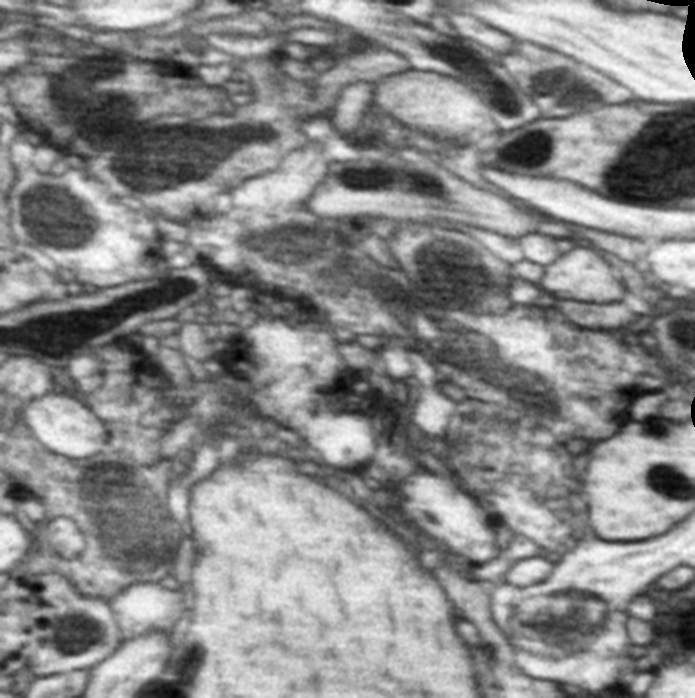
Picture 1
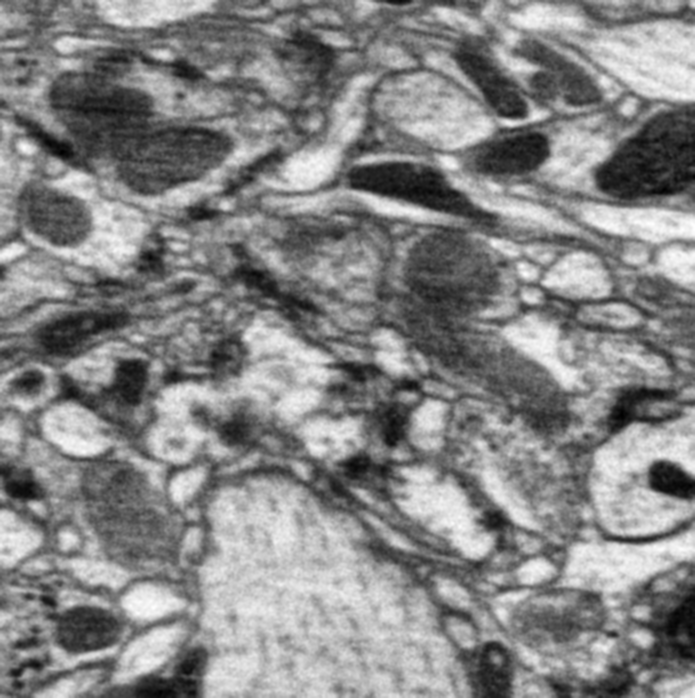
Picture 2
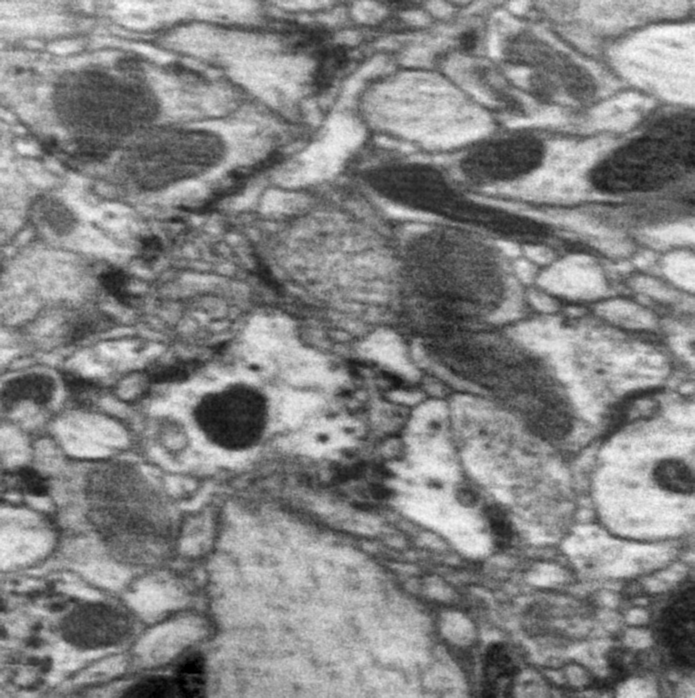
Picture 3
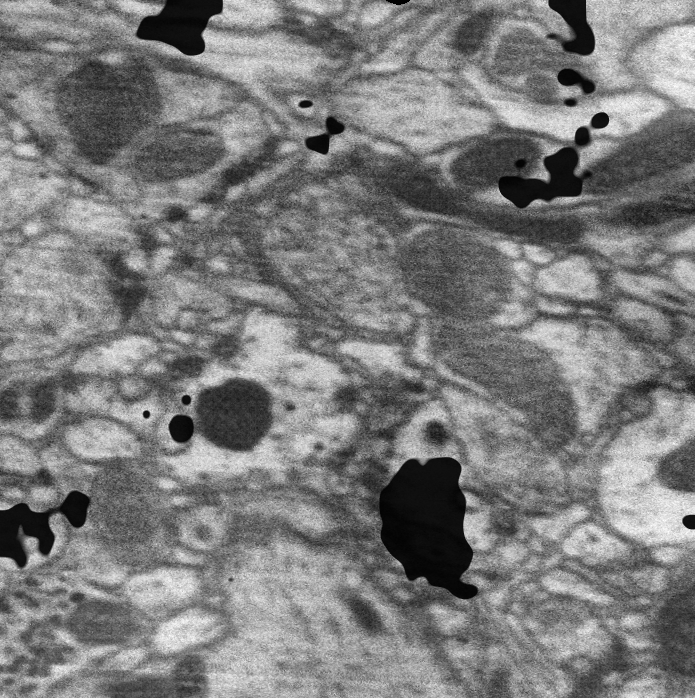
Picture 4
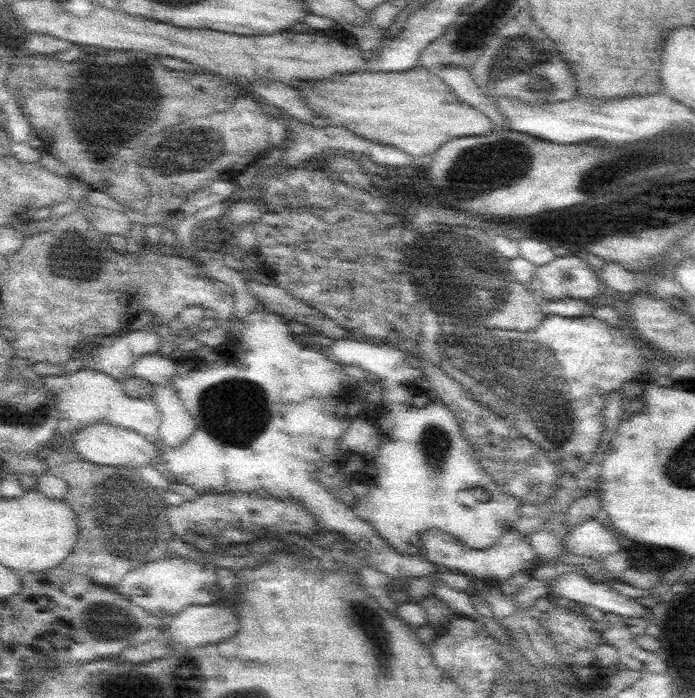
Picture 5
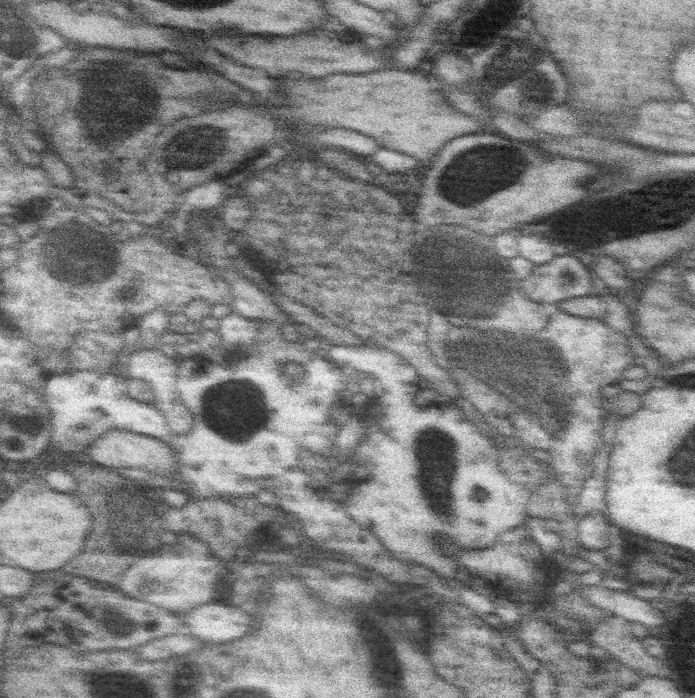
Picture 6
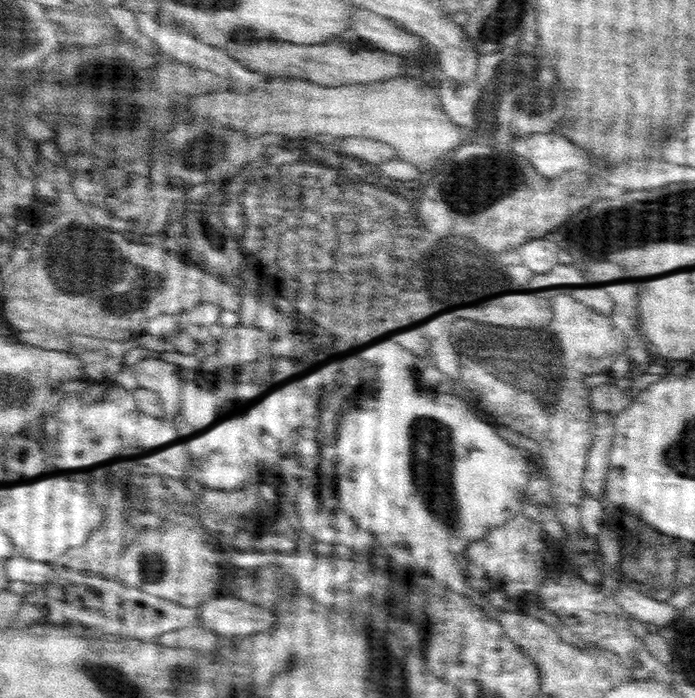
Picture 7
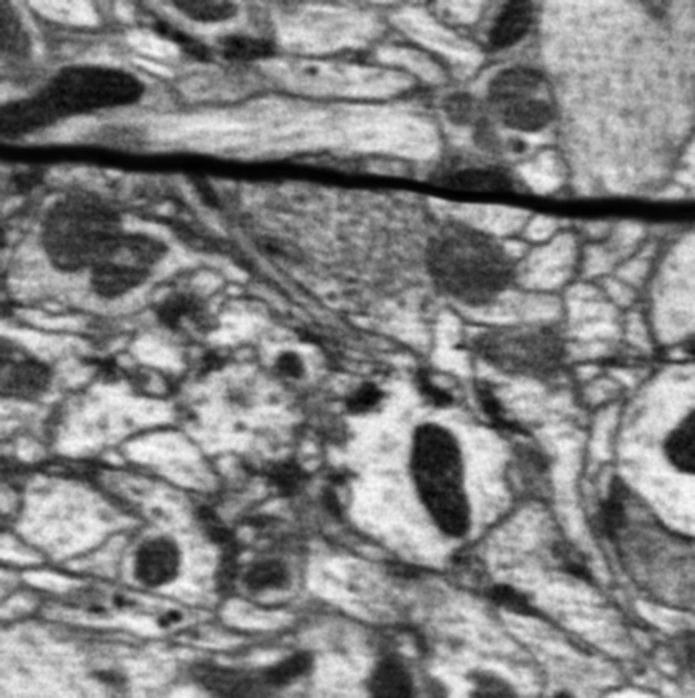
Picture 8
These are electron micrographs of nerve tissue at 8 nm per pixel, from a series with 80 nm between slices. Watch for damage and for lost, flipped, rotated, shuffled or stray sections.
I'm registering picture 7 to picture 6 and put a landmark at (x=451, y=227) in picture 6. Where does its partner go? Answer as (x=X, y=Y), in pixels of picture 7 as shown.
(x=453, y=233)

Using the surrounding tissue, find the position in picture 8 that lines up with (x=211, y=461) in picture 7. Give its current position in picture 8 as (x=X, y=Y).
(x=216, y=463)

